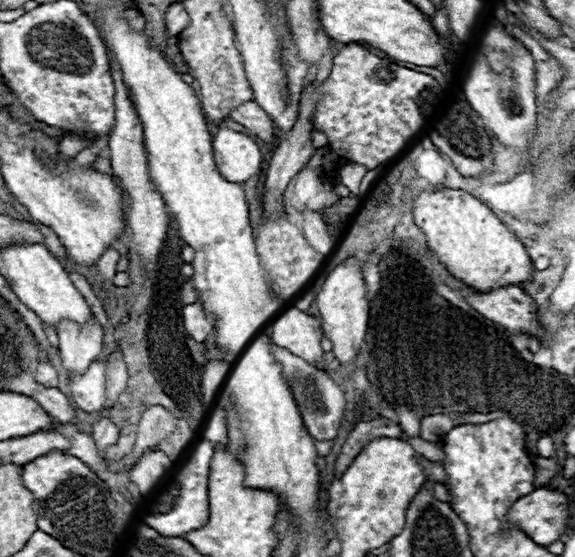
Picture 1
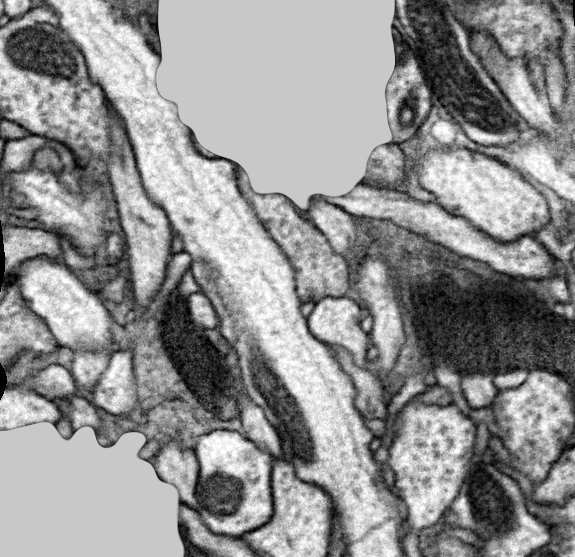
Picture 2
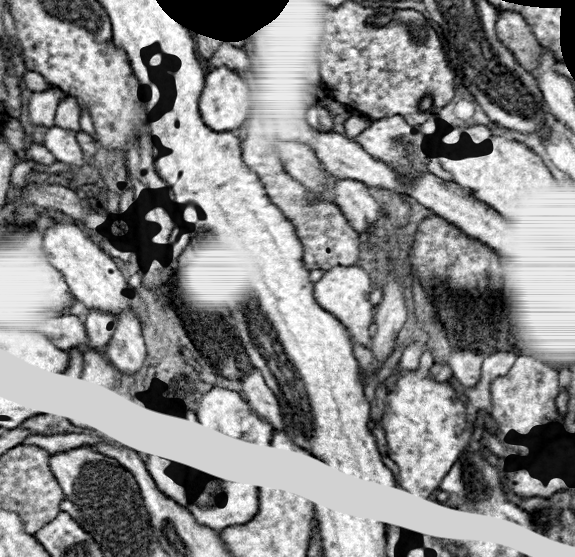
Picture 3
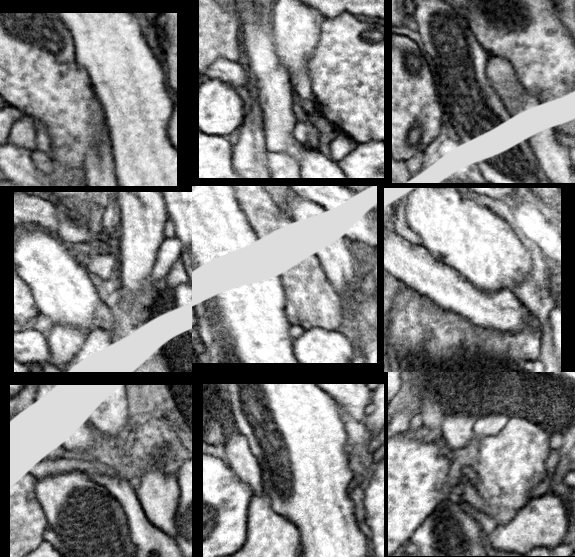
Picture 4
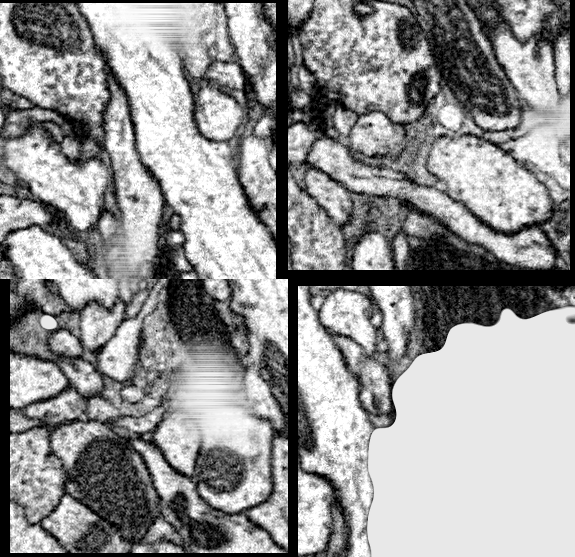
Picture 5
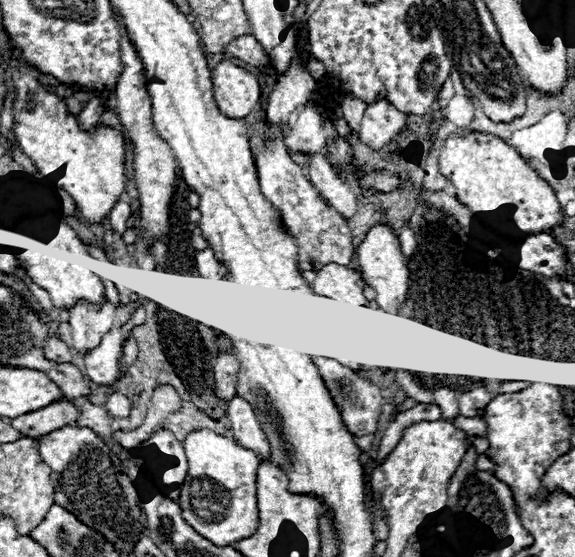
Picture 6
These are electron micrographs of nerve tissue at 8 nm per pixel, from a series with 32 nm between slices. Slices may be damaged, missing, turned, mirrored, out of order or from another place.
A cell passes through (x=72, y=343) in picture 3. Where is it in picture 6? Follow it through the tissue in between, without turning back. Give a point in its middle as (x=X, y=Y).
(x=56, y=350)

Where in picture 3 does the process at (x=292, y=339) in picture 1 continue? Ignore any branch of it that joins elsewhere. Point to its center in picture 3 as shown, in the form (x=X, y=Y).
(x=346, y=291)

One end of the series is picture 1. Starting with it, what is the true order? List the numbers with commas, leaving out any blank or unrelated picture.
1, 6, 5, 2, 4, 3

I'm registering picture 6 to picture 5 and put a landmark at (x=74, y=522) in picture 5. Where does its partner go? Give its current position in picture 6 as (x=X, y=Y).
(x=63, y=532)

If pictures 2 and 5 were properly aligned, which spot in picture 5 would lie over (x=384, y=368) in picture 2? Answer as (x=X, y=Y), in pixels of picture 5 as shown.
(x=392, y=364)

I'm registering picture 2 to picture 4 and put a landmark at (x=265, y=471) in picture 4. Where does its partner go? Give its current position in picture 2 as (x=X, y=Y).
(x=284, y=440)

